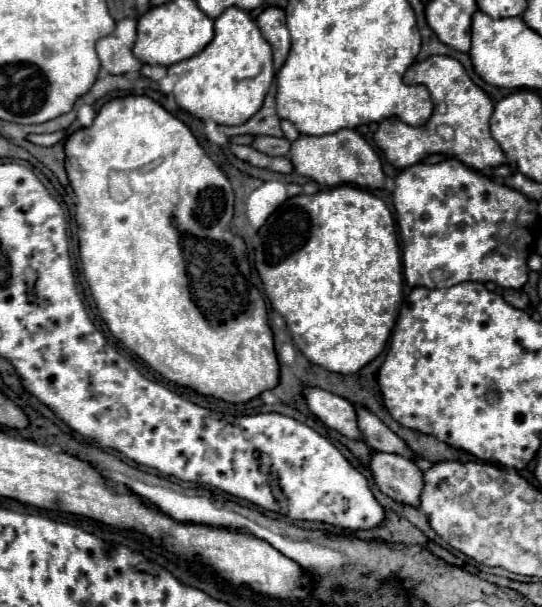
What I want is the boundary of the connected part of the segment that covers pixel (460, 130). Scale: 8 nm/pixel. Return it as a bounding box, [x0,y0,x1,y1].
[373,55,505,169]

